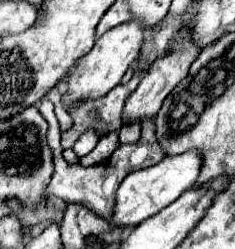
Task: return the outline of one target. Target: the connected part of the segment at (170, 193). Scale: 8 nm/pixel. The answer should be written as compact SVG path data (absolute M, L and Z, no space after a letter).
M187 149L181 155L167 155L163 161L157 165L143 169L143 171L133 171L129 177L123 179L119 191L117 191L117 205L113 211L111 223L117 227L135 227L147 217L159 213L163 207L173 203L183 191L191 189L195 181L199 179L201 173L201 151L197 149Z

